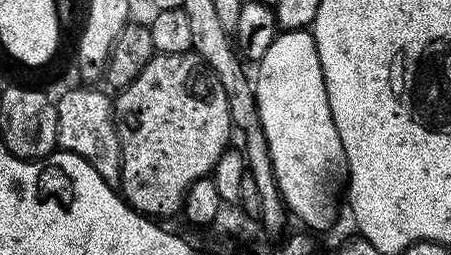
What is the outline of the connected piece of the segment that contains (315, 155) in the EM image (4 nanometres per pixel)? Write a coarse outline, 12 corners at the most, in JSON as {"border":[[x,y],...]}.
{"border":[[311,31],[279,33],[256,105],[280,196],[336,220],[348,163]]}

